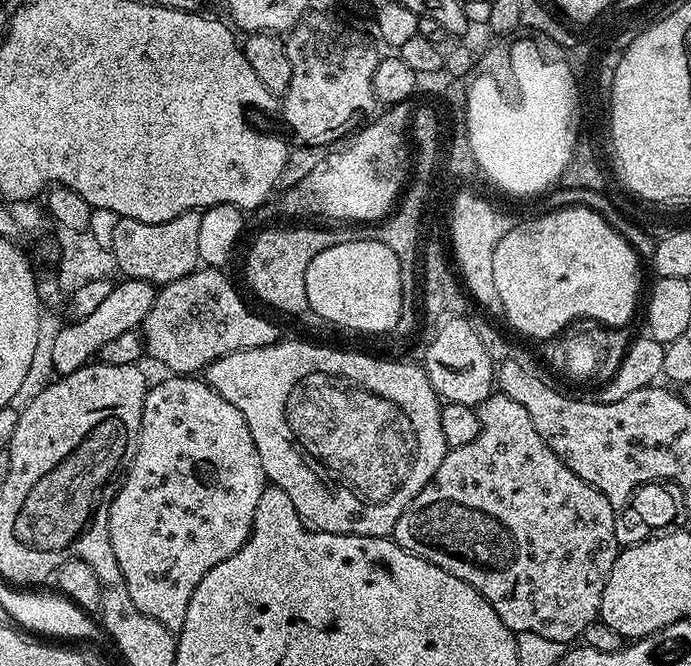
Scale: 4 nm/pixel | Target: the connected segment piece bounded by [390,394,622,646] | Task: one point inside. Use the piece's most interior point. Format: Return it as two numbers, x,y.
504,513

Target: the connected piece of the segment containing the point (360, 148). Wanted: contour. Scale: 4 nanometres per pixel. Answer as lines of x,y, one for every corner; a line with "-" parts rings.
408,102
385,107
384,113
381,111
340,146
345,148
324,154
306,178
283,193
280,204
285,214
306,218
308,208
314,210
314,218
336,220
332,222
379,222
387,217
399,198
396,188
400,189
404,175
404,124
412,126
413,109

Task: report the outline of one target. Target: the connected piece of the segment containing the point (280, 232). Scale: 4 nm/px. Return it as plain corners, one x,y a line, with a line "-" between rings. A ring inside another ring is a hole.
288,226
260,232
244,260
244,276
248,279
253,294
262,303
269,304
280,312
289,312
292,316
299,312
307,313
309,306
306,298
306,266
310,266
310,262
314,262
314,258
322,254
322,250
342,242
344,236
340,236
340,226
324,226
324,236
320,236
320,226
316,226
312,232
291,232
-
331,229
336,236
328,236

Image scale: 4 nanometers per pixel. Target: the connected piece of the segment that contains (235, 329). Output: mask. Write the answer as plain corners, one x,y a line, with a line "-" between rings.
201,266
156,293
154,306
142,325
142,339
150,357
172,374
200,374
218,358
247,348
261,348
278,339
276,328
268,320
255,316
232,289
223,271

